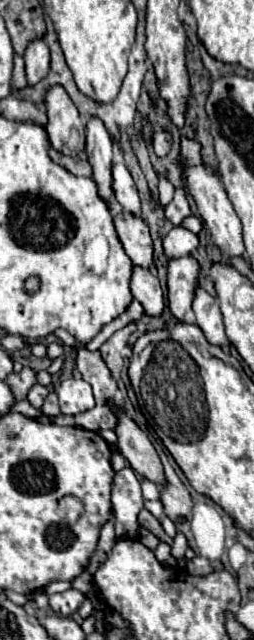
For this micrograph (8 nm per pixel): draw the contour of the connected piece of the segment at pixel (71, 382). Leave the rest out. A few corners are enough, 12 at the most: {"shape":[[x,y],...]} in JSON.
{"shape":[[78,376],[62,380],[60,412],[70,416],[96,404],[90,384]]}

